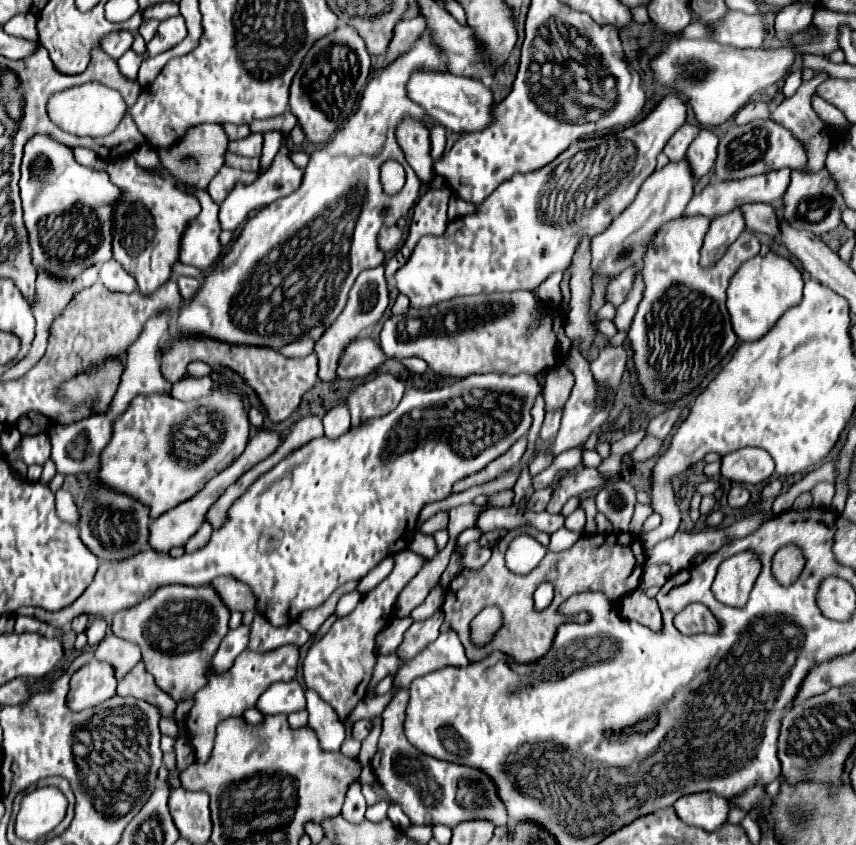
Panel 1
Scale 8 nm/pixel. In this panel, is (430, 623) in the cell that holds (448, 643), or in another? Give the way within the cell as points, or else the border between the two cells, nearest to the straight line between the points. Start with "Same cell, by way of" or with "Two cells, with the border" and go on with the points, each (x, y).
Two cells, with the border (405, 661), (414, 659), (419, 652), (423, 651), (423, 648), (426, 648), (430, 643), (433, 643), (435, 640), (437, 640), (439, 634), (441, 633)

